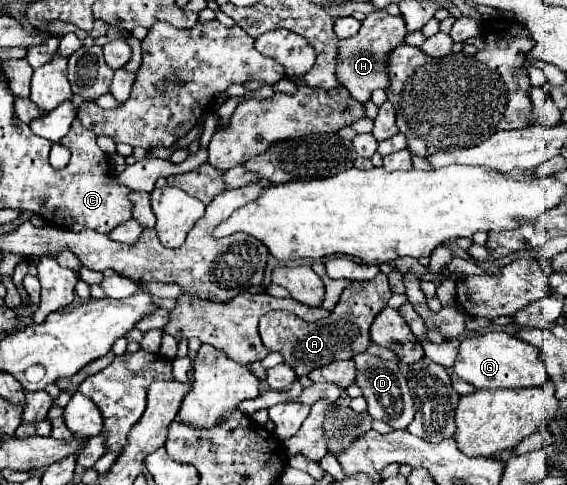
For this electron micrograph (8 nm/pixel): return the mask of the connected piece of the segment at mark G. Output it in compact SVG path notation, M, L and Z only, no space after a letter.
M485 332L477 338L461 338L453 370L461 380L475 388L531 388L543 386L549 378L545 364L539 358L539 350L505 332Z

